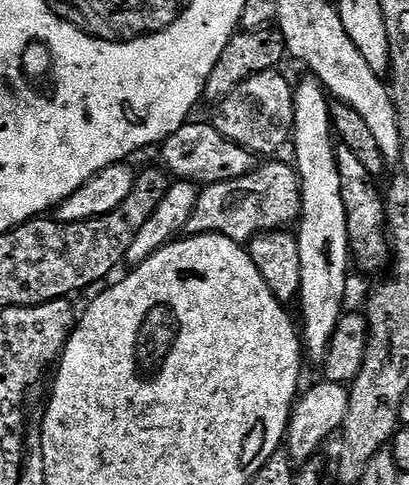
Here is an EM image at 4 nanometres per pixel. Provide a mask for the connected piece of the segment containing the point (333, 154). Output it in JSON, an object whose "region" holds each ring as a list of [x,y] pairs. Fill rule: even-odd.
{"region":[[[308,79],[300,86],[299,84],[293,91],[293,135],[291,138],[291,150],[297,156],[295,160],[295,168],[297,176],[301,179],[301,216],[299,218],[299,226],[301,230],[296,230],[295,236],[299,243],[299,263],[301,264],[301,295],[299,298],[299,306],[305,315],[305,329],[303,325],[303,345],[311,356],[317,360],[317,363],[324,362],[326,354],[329,352],[329,344],[337,330],[337,324],[340,323],[343,314],[346,312],[345,306],[345,292],[349,289],[349,261],[351,265],[351,246],[349,243],[349,231],[347,229],[347,207],[343,207],[343,191],[341,190],[341,180],[339,179],[339,167],[337,166],[337,150],[338,146],[335,144],[335,132],[333,128],[332,115],[330,113],[331,97],[324,85],[316,79]]]}

